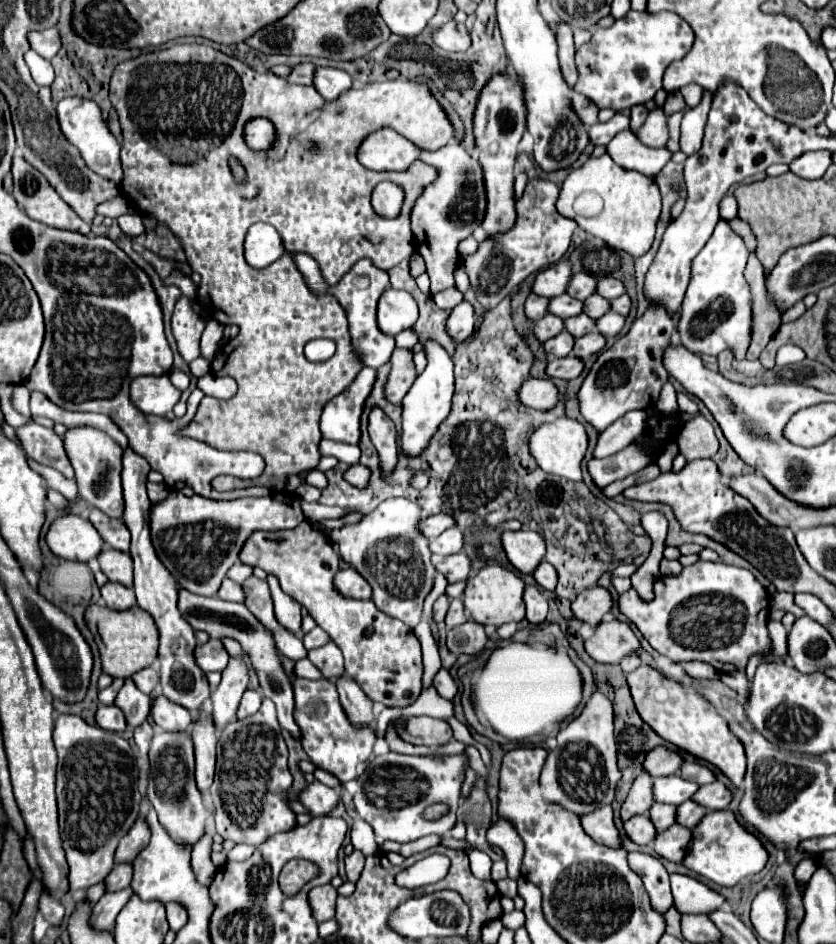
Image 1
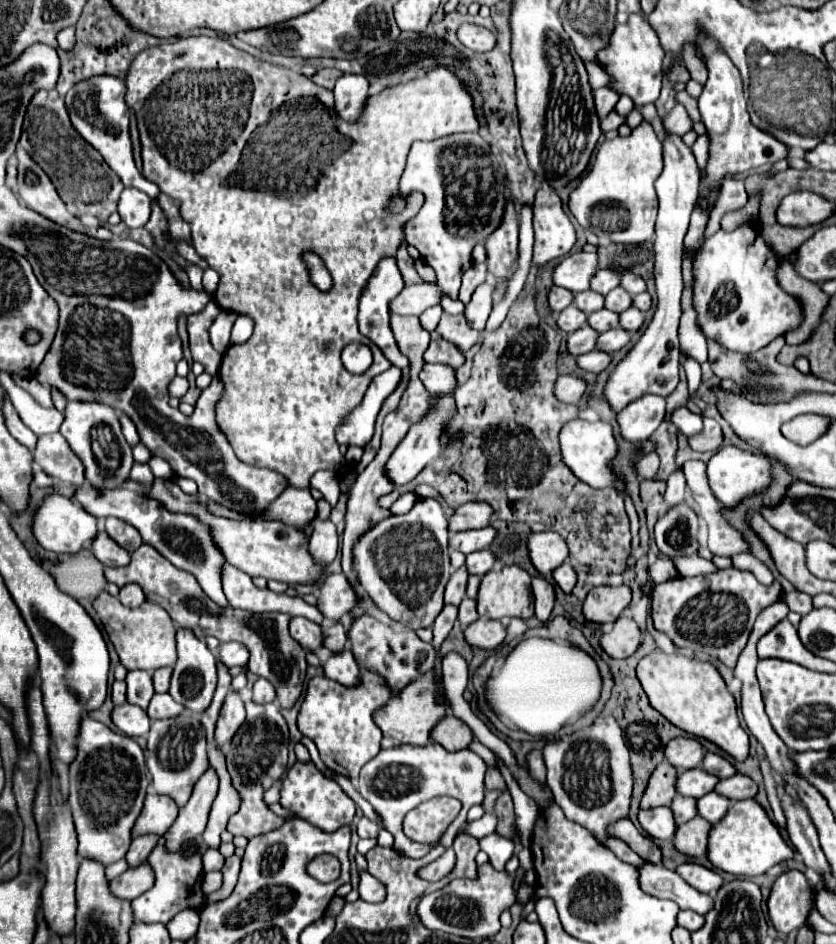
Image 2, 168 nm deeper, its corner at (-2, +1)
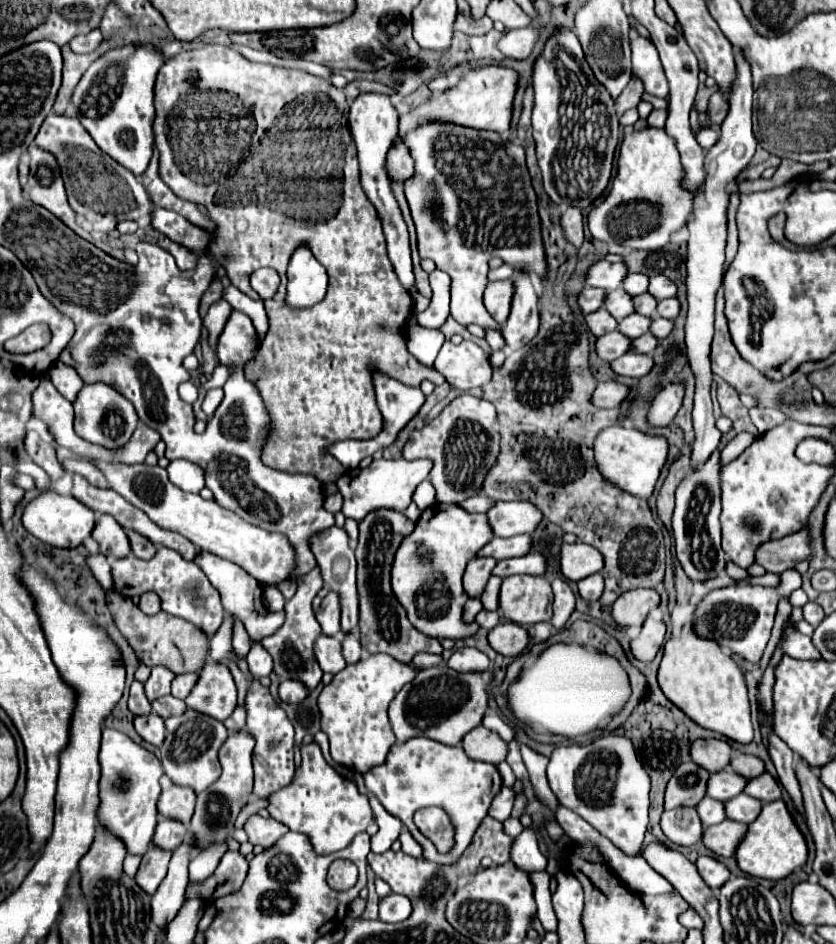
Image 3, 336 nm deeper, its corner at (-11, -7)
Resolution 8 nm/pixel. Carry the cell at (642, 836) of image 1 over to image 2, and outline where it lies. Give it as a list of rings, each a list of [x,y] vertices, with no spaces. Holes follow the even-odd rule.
[[[654,807],[646,811],[642,809],[638,813],[638,821],[652,839],[660,839],[660,841],[670,841],[674,837],[674,831],[678,829],[670,807]]]

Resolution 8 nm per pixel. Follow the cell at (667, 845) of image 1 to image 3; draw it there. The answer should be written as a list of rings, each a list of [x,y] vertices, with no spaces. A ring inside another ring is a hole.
[[[725,819],[723,823],[707,827],[703,831],[703,845],[715,855],[731,857],[735,853],[735,843],[739,843],[745,829],[745,823],[731,823],[729,819]]]

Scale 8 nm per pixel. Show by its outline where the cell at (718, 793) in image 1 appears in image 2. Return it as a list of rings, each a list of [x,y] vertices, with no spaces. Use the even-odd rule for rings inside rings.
[[[732,775],[728,779],[720,779],[716,791],[732,801],[740,801],[740,799],[750,799],[750,797],[756,797],[758,793],[758,785],[746,777],[746,775]]]

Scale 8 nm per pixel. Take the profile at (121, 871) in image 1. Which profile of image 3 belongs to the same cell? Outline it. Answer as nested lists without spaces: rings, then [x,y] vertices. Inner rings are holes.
[[[159,817],[155,835],[153,835],[153,845],[163,849],[163,851],[175,851],[183,843],[187,835],[187,827],[181,823],[175,823],[173,819],[163,819]]]

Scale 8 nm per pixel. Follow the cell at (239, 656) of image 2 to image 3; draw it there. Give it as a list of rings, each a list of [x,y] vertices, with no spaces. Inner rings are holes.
[[[253,643],[247,655],[247,665],[253,677],[265,677],[271,673],[273,659],[271,655],[267,655],[267,651],[263,651],[263,647],[259,647],[259,643]]]

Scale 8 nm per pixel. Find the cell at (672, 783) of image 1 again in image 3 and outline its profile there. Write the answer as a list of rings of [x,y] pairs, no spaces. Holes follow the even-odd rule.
[[[731,769],[719,771],[709,777],[707,795],[717,801],[727,801],[727,799],[733,799],[735,795],[739,795],[745,785],[747,785],[747,779],[741,779],[741,775],[735,775],[735,771],[731,771]]]

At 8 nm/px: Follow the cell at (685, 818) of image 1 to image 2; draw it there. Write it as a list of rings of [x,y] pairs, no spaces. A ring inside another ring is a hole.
[[[716,791],[698,799],[698,815],[710,823],[718,823],[718,819],[722,819],[728,809],[730,809],[730,799],[718,795]]]

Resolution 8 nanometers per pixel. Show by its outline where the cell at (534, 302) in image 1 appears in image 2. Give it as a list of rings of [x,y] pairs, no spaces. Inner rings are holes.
[[[552,287],[550,293],[548,293],[548,301],[550,301],[552,311],[560,313],[560,311],[564,311],[568,305],[574,303],[574,293],[572,293],[572,291],[566,291],[564,287]]]

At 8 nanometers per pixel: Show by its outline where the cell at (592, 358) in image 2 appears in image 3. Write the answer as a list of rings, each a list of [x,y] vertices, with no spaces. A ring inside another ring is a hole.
[[[625,353],[623,357],[611,361],[611,369],[615,375],[623,377],[643,377],[653,367],[653,359],[649,355],[639,353]]]

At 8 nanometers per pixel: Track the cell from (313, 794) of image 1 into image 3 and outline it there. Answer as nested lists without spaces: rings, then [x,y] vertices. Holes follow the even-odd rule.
[[[317,743],[301,747],[301,767],[295,779],[285,789],[269,795],[269,813],[273,819],[285,823],[291,831],[305,833],[317,853],[335,853],[345,849],[357,833],[363,833],[373,819],[369,801],[361,795],[355,783],[343,779],[321,755]]]

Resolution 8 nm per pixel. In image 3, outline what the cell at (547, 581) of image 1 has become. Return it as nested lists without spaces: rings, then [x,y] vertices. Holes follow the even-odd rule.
[[[593,573],[593,575],[585,577],[585,579],[581,579],[577,583],[577,589],[579,589],[581,599],[597,601],[599,595],[603,593],[603,577],[601,577],[601,573]]]

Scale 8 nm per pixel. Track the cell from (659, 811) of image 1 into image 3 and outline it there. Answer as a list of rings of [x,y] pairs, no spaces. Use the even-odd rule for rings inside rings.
[[[703,797],[701,803],[695,809],[699,813],[699,819],[703,823],[703,829],[705,827],[711,827],[711,825],[717,825],[717,823],[721,823],[725,819],[725,815],[723,815],[723,803],[719,803],[715,799]]]

